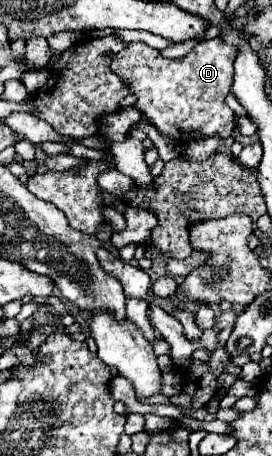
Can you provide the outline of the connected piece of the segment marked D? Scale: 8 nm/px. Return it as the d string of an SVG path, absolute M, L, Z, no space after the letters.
M222 38L202 42L202 46L196 46L182 60L168 60L144 42L130 42L122 54L114 56L110 70L120 78L130 80L130 92L138 96L136 108L152 120L162 136L184 142L212 134L232 136L236 116L226 106L224 98L234 80L236 56L238 50L228 46Z

